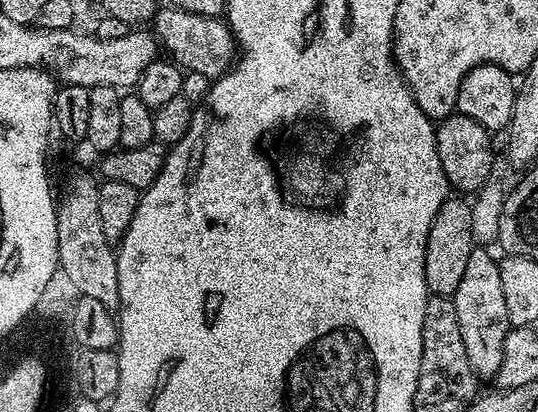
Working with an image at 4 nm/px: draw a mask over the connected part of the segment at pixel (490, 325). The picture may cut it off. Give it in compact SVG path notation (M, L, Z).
M475 246L468 257L466 271L456 292L451 296L462 333L463 348L471 370L480 379L492 379L500 370L506 334L511 329L507 306L503 295L503 284L499 277L500 263L483 246Z

